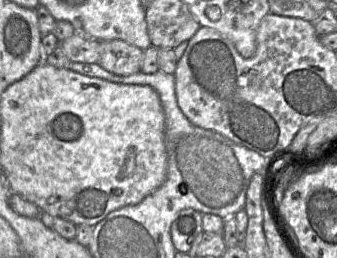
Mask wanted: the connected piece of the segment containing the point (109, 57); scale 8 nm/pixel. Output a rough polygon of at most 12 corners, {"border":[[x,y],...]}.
{"border":[[101,41],[98,64],[121,76],[141,71],[144,51]]}

